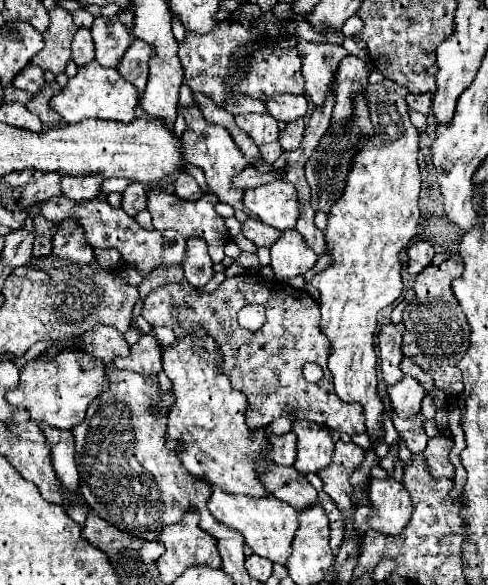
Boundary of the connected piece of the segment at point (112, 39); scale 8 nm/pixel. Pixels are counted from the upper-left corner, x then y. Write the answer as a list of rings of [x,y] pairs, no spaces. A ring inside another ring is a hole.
[[[96,17],[92,25],[92,37],[96,43],[96,61],[102,67],[118,67],[132,37],[118,17]]]

